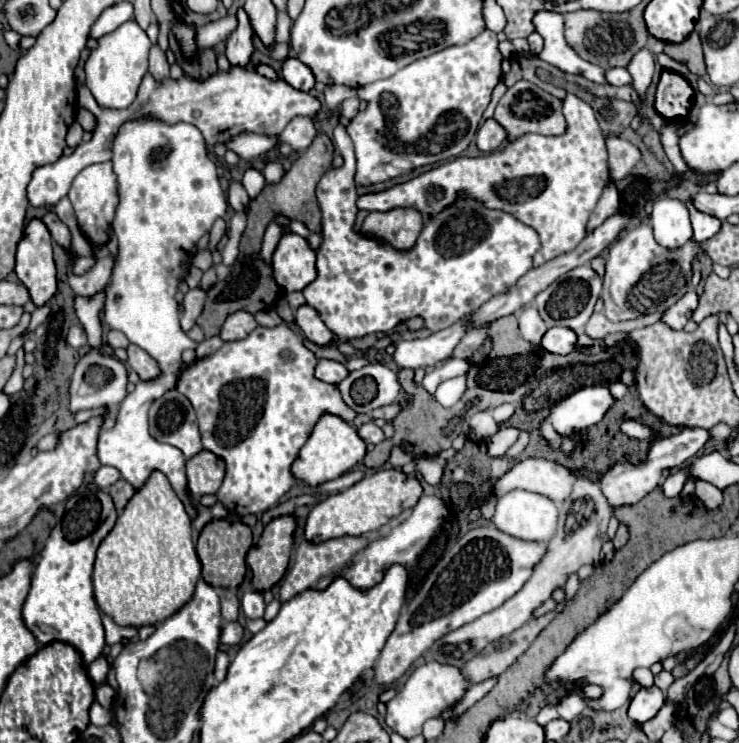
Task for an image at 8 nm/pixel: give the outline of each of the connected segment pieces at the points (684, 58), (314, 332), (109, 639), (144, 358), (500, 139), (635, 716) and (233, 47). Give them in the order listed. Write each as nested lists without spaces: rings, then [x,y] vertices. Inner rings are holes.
[[[693,32],[681,44],[665,44],[665,54],[669,54],[673,60],[685,64],[693,74],[705,76],[703,48],[701,48],[701,40],[699,40],[697,32]]]
[[[307,304],[301,306],[301,308],[297,308],[297,312],[295,312],[295,322],[297,322],[297,326],[301,328],[301,332],[303,332],[311,342],[315,342],[315,344],[319,344],[319,346],[331,342],[331,338],[333,338],[331,330],[329,330],[329,328],[325,326],[325,322],[319,318],[317,310],[311,308],[311,306],[307,306]]]
[[[103,616],[103,626],[105,626],[105,642],[109,646],[117,644],[117,642],[123,642],[123,640],[129,640],[137,636],[137,630],[135,628],[123,628],[123,626],[117,626],[109,616]]]
[[[135,344],[127,346],[127,364],[139,374],[141,380],[151,380],[159,374],[157,362],[145,350],[137,348]]]
[[[489,118],[489,120],[485,120],[485,122],[481,124],[475,142],[477,142],[479,150],[483,150],[483,152],[491,152],[491,150],[499,148],[505,140],[507,140],[507,132],[505,132],[505,128],[501,128],[501,124],[497,124],[497,120]]]
[[[649,686],[649,688],[641,688],[633,698],[631,698],[631,704],[629,704],[629,718],[635,720],[637,724],[643,724],[647,720],[651,720],[663,706],[663,692],[657,688],[657,686]]]
[[[243,8],[237,10],[238,26],[237,30],[233,30],[227,38],[225,44],[225,56],[231,64],[235,66],[245,66],[251,60],[253,54],[253,40],[251,40],[251,24],[249,17]]]

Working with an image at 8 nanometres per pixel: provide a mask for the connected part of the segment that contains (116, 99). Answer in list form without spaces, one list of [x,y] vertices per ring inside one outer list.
[[[131,18],[113,32],[97,38],[97,48],[91,50],[87,62],[85,62],[85,86],[95,96],[97,104],[101,108],[129,108],[137,96],[137,88],[143,80],[143,76],[149,70],[147,56],[149,56],[151,40],[147,32]]]

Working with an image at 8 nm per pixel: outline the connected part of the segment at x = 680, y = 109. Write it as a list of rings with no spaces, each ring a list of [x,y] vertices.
[[[663,70],[661,80],[655,94],[657,112],[667,118],[685,118],[693,106],[693,88],[691,84],[677,72]]]

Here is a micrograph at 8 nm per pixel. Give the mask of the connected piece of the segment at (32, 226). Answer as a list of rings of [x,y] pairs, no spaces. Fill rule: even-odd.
[[[33,218],[17,244],[15,272],[27,286],[35,306],[43,306],[57,290],[51,236],[45,224]]]

